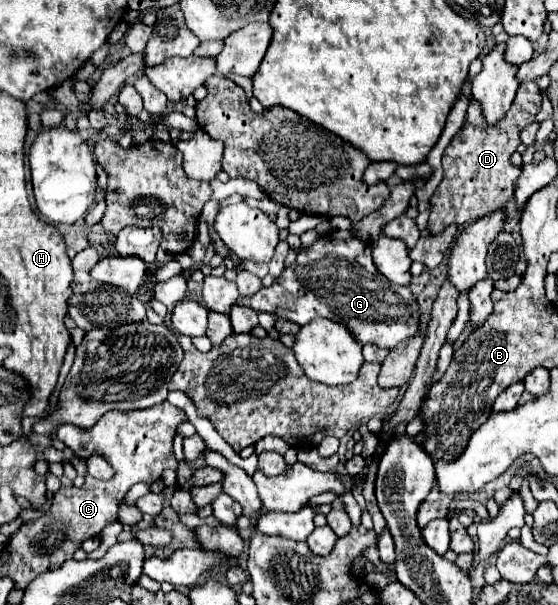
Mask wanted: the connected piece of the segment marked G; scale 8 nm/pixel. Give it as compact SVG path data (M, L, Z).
M330 231L310 247L302 247L298 261L284 269L284 273L254 297L238 297L238 305L254 311L288 319L296 325L306 325L314 317L326 317L342 323L360 345L376 345L394 349L398 343L414 335L420 327L420 313L416 311L416 297L408 287L394 285L374 271L370 243L362 243L352 231Z

